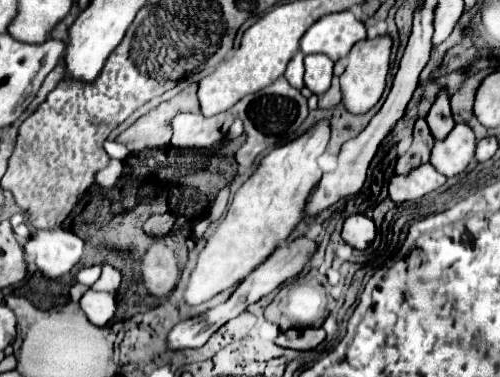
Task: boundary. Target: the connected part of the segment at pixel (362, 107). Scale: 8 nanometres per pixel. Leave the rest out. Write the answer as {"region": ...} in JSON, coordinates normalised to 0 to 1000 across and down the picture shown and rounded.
{"region":[[[754,95],[746,106],[714,111],[698,149],[694,149],[694,180],[682,196],[682,276],[702,302],[730,302],[738,297],[762,260],[770,239],[770,212],[778,191],[778,138],[782,138],[782,101],[778,95]]]}

